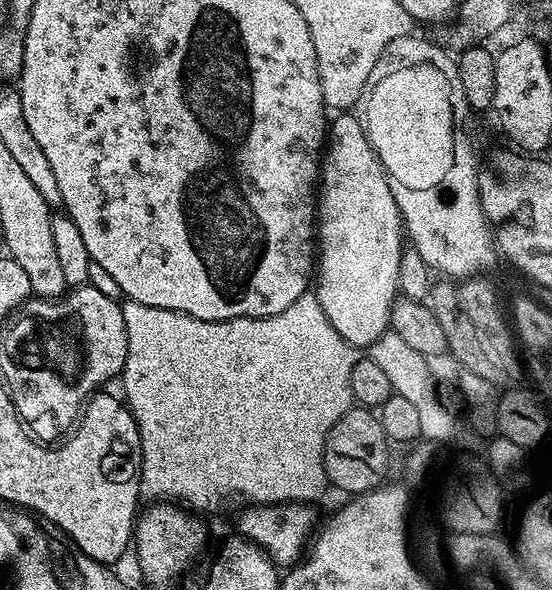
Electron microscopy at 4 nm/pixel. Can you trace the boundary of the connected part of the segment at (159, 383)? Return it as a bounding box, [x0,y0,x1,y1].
[119,291,354,515]

